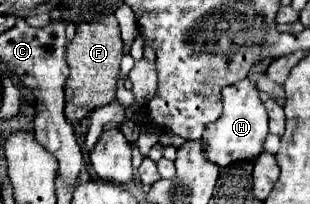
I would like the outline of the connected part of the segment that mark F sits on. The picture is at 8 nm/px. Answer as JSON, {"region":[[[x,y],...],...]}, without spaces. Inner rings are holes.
{"region":[[[107,16],[99,22],[77,26],[75,38],[67,46],[67,64],[71,74],[65,84],[65,118],[71,124],[79,124],[95,108],[115,100],[115,86],[121,64],[121,32],[115,16]]]}

